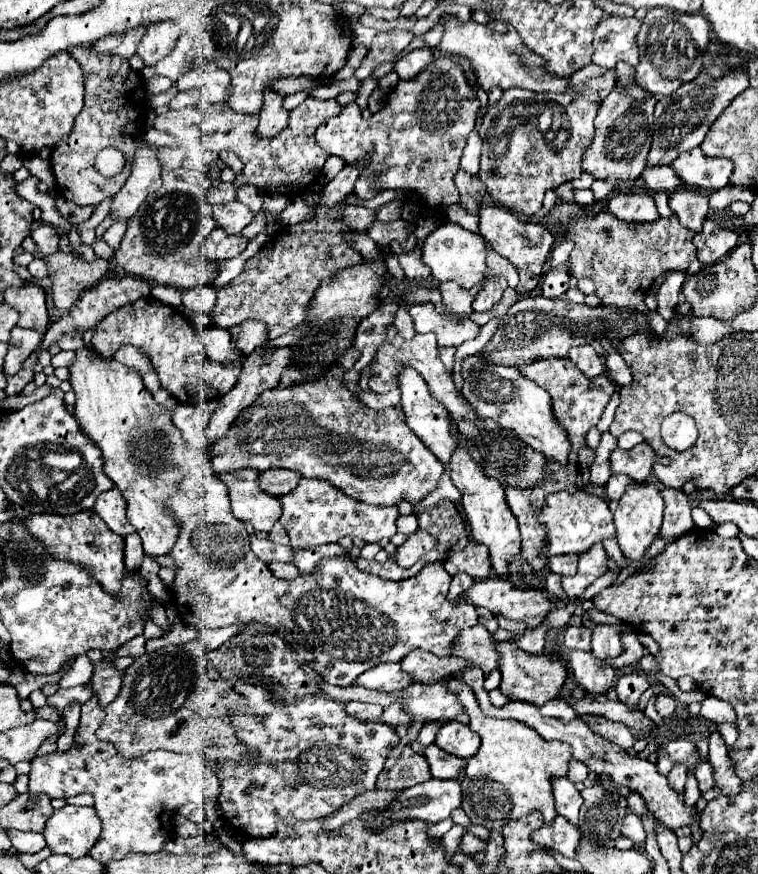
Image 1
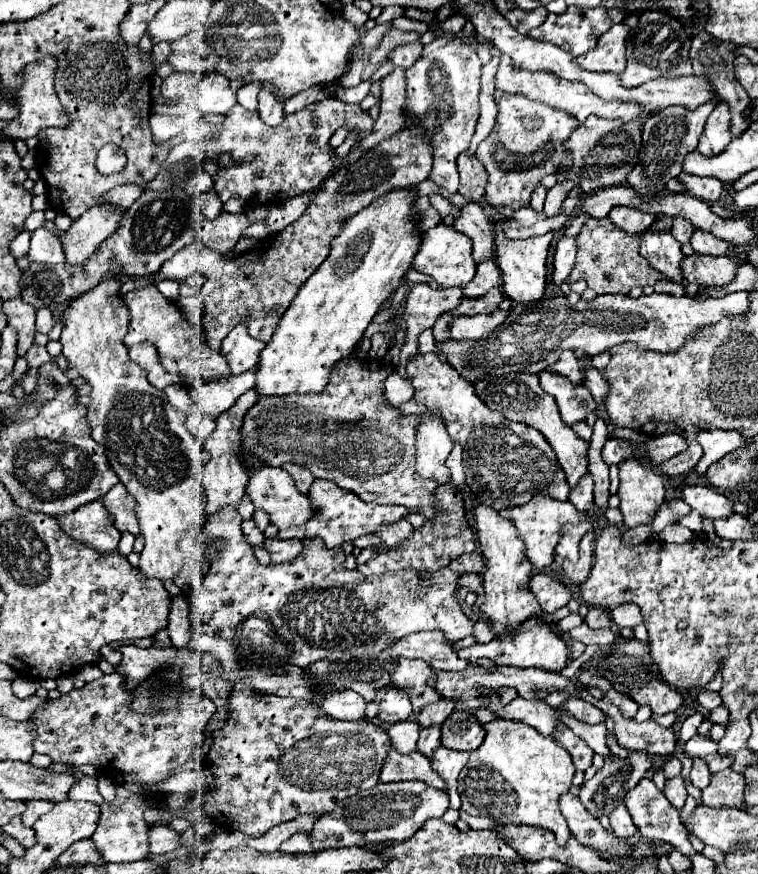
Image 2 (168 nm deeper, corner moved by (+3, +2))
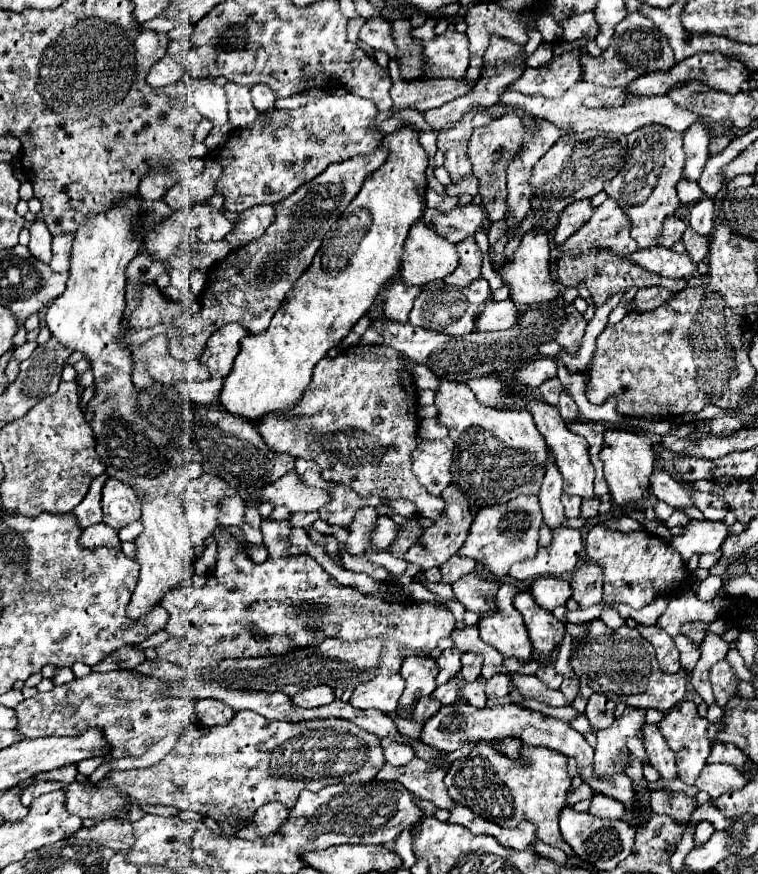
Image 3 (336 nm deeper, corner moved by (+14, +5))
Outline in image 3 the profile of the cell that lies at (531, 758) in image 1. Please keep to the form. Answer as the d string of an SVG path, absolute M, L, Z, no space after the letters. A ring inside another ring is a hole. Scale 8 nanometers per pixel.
M477 744L461 766L455 766L455 762L451 764L445 776L445 786L455 802L469 806L481 818L505 828L527 820L537 826L541 842L565 850L567 856L575 856L571 846L561 838L557 824L559 810L567 804L565 792L571 788L567 758L563 754L543 746L521 746L519 758L509 758L495 750L495 744Z

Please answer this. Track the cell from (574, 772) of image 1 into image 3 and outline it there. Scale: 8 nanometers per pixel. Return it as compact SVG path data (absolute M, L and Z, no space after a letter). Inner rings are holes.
M461 704L461 706L441 706L441 710L429 718L423 726L421 732L421 740L423 744L441 750L441 752L453 752L459 750L461 746L465 746L467 742L493 742L493 740L501 740L501 738L517 738L523 740L523 744L527 746L545 746L549 750L561 752L569 758L577 760L577 768L579 768L579 776L583 782L587 782L595 792L603 792L609 798L619 800L627 810L635 812L641 810L637 794L633 790L633 782L627 774L615 774L609 782L601 782L599 778L595 778L593 774L593 748L587 744L587 740L583 738L583 734L579 734L577 730L573 730L569 724L549 718L541 712L523 708L519 704L505 704L505 706L495 706L495 708L475 708L471 704Z

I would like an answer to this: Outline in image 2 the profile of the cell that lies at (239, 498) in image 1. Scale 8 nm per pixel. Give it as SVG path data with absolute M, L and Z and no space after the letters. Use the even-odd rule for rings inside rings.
M264 467L256 473L252 473L250 483L248 483L248 499L258 509L264 509L270 515L272 525L276 525L278 529L292 527L292 525L304 525L306 521L310 521L316 515L316 509L314 509L312 501L308 499L308 495L304 495L296 489L294 479L282 467Z

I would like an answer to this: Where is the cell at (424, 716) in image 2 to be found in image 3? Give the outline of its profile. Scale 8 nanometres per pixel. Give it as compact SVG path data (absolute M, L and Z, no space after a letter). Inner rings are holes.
M447 682L447 684L439 686L431 696L447 706L447 704L453 704L457 700L457 694L459 694L459 686L455 682Z

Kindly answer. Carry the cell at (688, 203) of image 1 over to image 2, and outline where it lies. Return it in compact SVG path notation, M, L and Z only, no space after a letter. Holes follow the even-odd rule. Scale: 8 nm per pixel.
M674 217L670 233L680 241L680 243L690 243L690 237L694 233L694 225L690 221L684 221L684 217Z

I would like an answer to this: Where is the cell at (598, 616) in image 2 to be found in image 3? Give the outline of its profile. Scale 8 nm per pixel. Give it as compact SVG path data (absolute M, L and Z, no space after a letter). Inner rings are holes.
M583 564L571 582L573 598L579 602L579 608L589 608L601 602L601 588L603 588L603 574L599 566Z

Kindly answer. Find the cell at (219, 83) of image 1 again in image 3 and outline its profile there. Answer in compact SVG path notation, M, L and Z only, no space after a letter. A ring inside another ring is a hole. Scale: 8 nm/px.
M201 82L193 92L193 104L199 114L211 120L215 126L221 126L229 120L225 90L215 82Z

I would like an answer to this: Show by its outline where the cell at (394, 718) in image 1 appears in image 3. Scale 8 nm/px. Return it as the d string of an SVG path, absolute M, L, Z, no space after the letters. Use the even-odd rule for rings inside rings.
M389 736L389 738L381 738L381 748L383 748L383 756L389 764L395 764L395 766L403 766L407 764L415 754L413 754L413 748L399 742L397 738Z

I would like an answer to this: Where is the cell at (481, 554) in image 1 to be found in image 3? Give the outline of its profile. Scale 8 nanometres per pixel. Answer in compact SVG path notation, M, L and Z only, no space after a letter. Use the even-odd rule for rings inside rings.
M455 554L445 564L441 564L441 576L443 576L445 584L453 584L457 578L473 572L475 566L477 566L477 562L473 562L473 558L459 558L459 554Z

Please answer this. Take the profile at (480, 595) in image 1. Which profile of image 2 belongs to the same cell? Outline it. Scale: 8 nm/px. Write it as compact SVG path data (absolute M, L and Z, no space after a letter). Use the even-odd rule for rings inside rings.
M534 575L530 579L530 591L538 597L542 613L546 615L552 615L560 607L566 607L572 597L570 589L550 575Z

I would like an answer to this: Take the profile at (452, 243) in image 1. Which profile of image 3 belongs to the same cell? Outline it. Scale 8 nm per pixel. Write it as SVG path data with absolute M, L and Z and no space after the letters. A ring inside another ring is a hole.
M417 222L411 226L405 242L401 278L409 286L423 286L451 274L457 268L457 260L455 244L441 238L435 230L429 230L425 222Z

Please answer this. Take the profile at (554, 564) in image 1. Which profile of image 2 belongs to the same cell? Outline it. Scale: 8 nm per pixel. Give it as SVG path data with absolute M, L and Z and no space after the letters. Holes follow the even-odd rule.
M582 521L578 525L564 525L560 529L560 541L556 545L556 553L562 555L564 559L570 559L570 561L576 561L578 557L578 543L580 543L580 537L592 529L592 523L588 521Z

